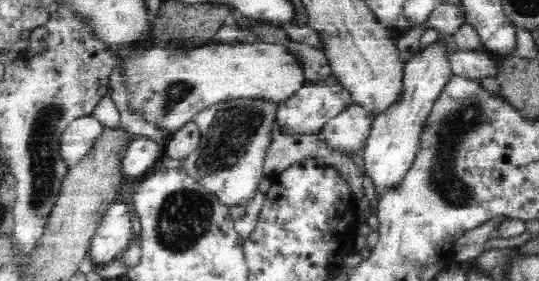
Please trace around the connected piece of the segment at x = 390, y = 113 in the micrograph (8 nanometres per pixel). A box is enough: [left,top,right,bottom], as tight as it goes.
[363,40,453,193]

